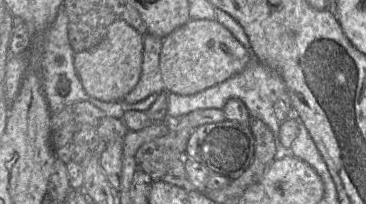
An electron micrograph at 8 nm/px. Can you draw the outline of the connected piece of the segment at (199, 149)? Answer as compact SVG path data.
M223 121L199 126L191 135L186 157L206 166L213 173L234 179L251 164L255 151L255 140L246 124Z

